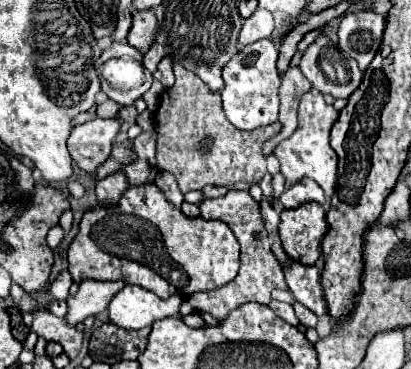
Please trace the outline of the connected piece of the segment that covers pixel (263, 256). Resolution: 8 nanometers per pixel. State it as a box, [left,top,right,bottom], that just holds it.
[180,191,287,321]

